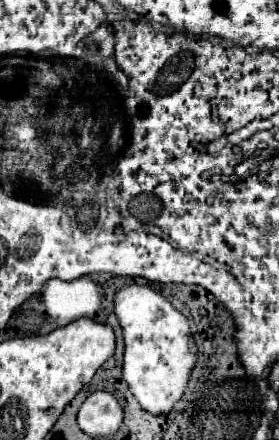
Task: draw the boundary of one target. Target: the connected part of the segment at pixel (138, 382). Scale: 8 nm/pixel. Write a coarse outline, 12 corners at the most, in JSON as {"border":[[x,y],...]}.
{"border":[[148,286],[114,296],[124,380],[168,416],[196,366],[186,316]]}

